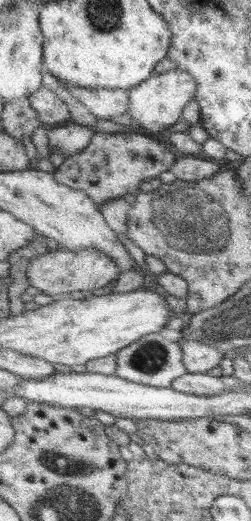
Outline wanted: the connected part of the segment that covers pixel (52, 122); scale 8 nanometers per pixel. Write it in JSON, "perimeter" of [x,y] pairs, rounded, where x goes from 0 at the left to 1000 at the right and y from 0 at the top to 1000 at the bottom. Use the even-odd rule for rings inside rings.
{"perimeter":[[[175,165],[127,180],[120,194],[187,244],[239,242],[247,234],[291,228],[275,202],[199,169]]]}

